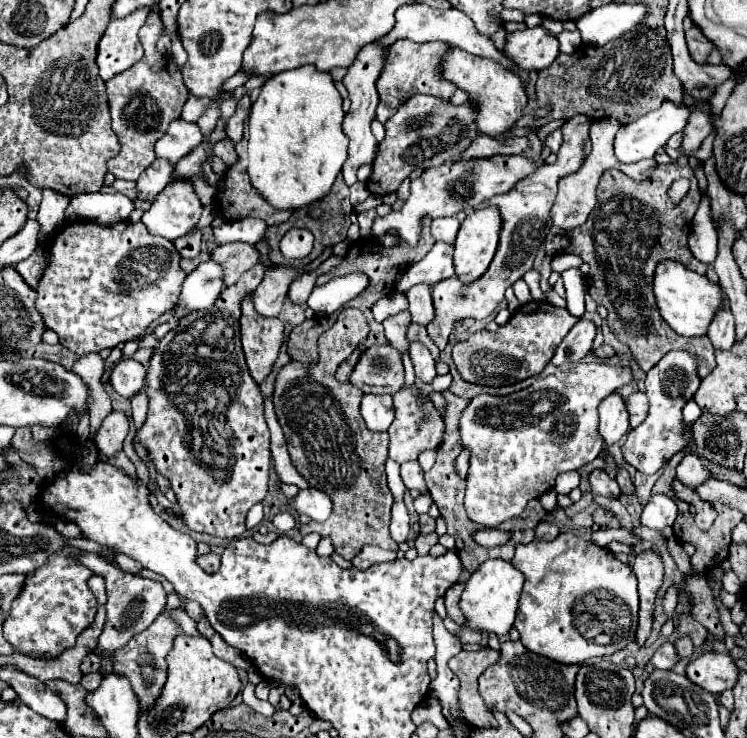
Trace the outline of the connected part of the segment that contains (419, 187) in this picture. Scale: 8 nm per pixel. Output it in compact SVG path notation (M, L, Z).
M493 156L493 158L469 158L457 162L445 162L437 168L427 168L421 178L411 182L411 196L403 204L399 212L391 212L383 218L377 218L373 224L373 234L387 232L395 228L399 232L399 240L417 246L421 238L421 222L425 216L441 218L441 216L455 216L457 212L473 210L481 202L509 192L519 180L537 172L537 162L527 156Z

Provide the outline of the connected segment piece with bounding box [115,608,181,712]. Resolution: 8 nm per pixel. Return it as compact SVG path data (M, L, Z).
M165 608L149 628L145 628L141 634L133 636L129 640L129 644L125 648L121 648L121 652L117 652L117 656L115 656L117 674L125 676L131 682L131 688L139 698L139 712L151 710L155 706L155 700L161 696L161 690L163 690L165 680L167 680L165 656L173 648L173 640L179 632L181 632L181 626L177 624L175 618L171 618L169 610Z

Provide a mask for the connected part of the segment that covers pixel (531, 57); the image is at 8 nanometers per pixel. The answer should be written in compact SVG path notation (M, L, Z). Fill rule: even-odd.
M543 26L507 34L505 56L517 60L525 70L547 68L559 54L559 40Z

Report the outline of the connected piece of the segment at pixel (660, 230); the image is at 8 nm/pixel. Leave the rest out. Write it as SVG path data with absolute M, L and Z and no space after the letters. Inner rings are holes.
M675 162L659 164L647 182L635 182L617 168L605 170L597 186L597 206L589 214L587 222L571 232L553 226L545 242L549 256L571 252L591 266L587 292L597 304L607 308L607 324L611 332L629 346L637 366L645 372L647 356L665 356L671 350L685 350L695 356L699 378L705 378L715 368L711 340L707 336L685 338L673 332L661 318L653 296L653 278L661 260L677 260L691 270L695 264L701 264L687 246L691 220L699 200L699 184L689 166L681 168ZM677 178L689 178L691 188L685 194L685 200L675 204L667 192Z

